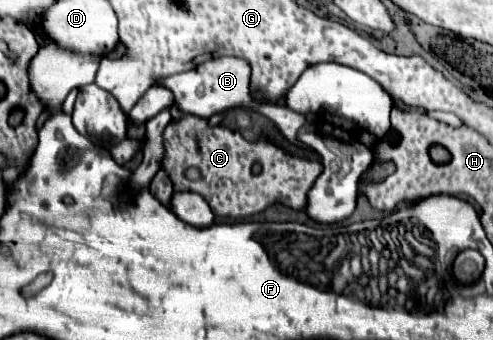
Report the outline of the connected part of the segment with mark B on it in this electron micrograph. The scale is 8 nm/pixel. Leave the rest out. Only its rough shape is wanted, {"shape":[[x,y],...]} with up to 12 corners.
{"shape":[[243,58],[163,80],[179,110],[213,116],[251,104]]}

